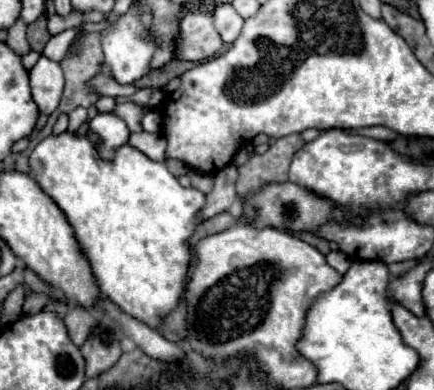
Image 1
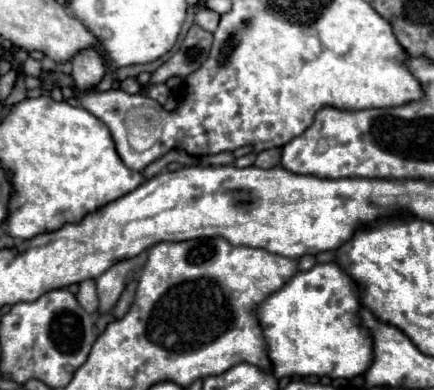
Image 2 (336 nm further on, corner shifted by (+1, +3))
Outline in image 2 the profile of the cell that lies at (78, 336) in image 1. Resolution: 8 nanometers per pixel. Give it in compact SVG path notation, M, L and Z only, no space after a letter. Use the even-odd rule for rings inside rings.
M84 280L80 282L80 290L76 294L78 304L88 312L88 314L96 314L98 310L98 294L96 294L96 284L94 280Z

